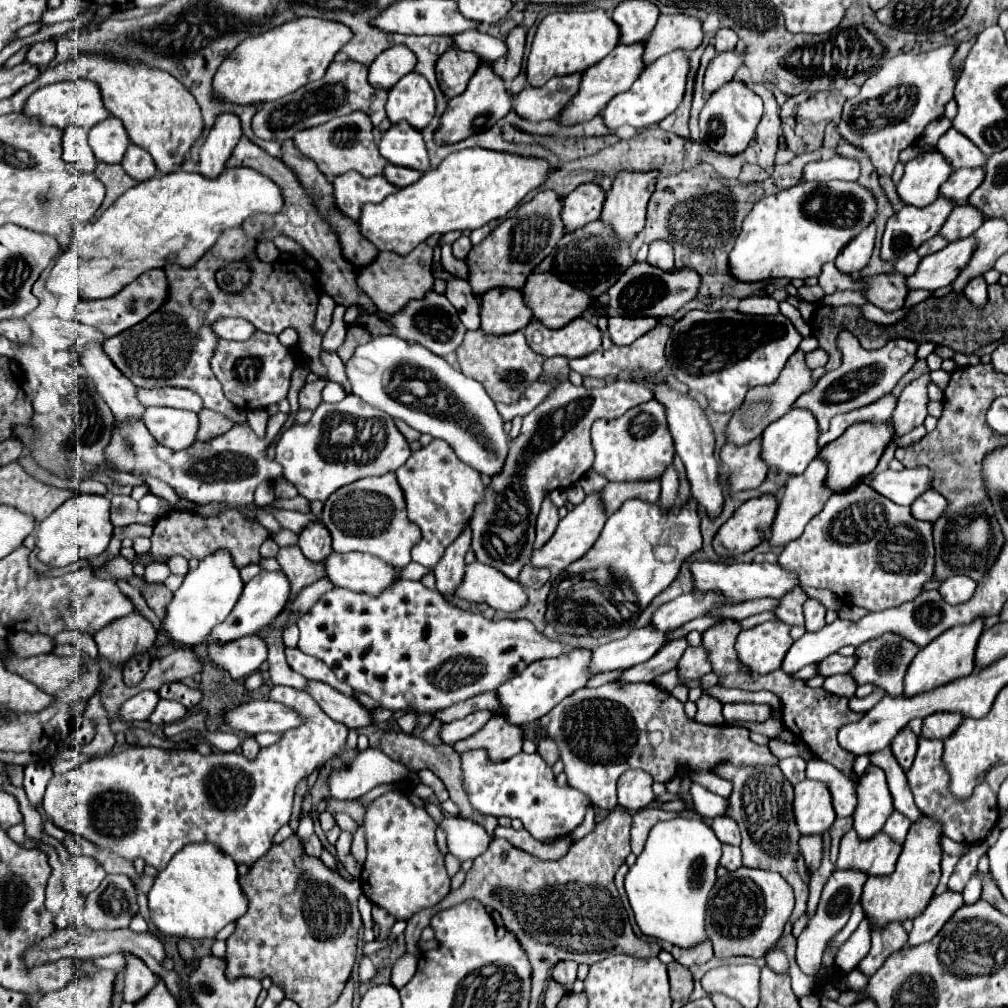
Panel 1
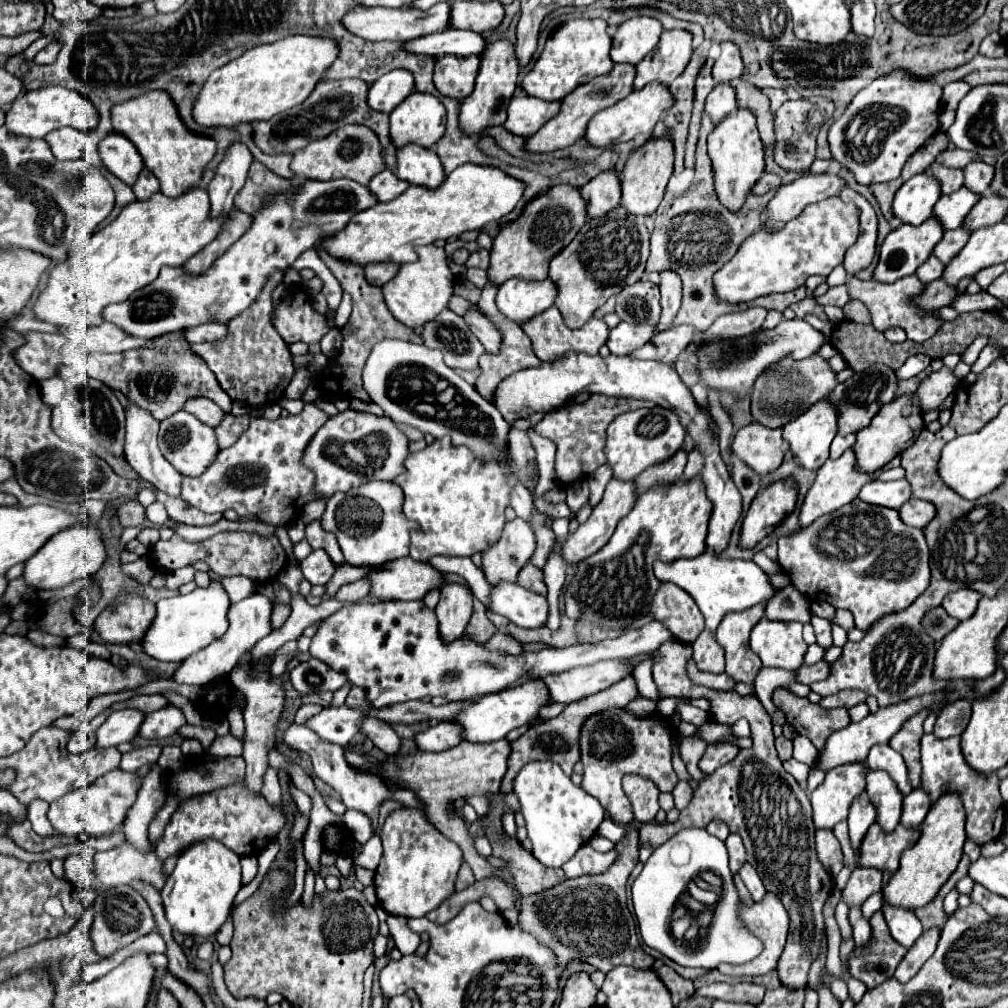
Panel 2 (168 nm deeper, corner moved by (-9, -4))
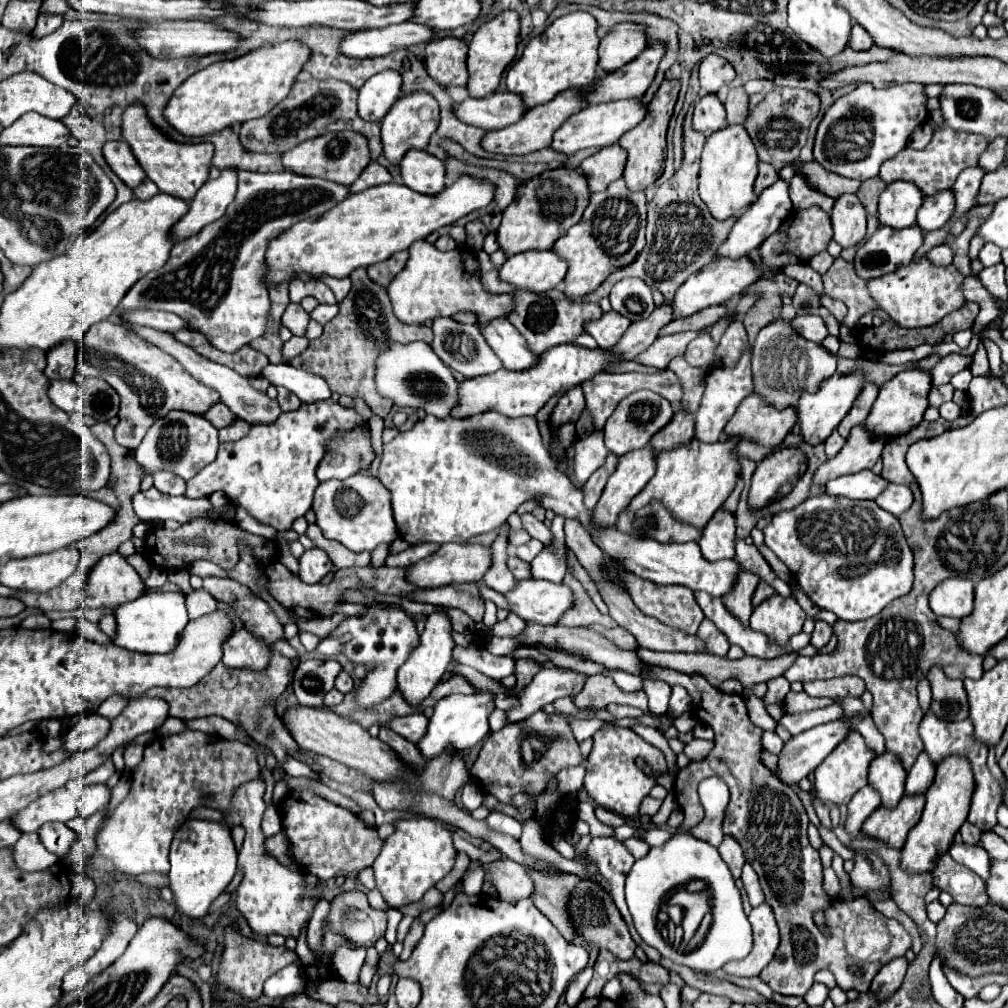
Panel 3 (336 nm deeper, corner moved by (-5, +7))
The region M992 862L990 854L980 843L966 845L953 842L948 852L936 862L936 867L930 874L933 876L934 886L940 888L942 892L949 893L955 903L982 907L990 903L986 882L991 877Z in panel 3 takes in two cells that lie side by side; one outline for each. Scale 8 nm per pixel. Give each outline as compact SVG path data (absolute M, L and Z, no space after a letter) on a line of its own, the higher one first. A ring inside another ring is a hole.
M953 842L953 845L948 849L948 853L954 861L972 870L984 882L988 882L991 877L993 860L990 858L988 851L981 847L980 843L977 845L966 845L966 843L957 844Z
M948 852L943 857L940 857L940 860L936 862L936 867L930 874L933 876L934 886L940 888L942 892L949 893L955 903L972 907L982 907L990 903L986 882L972 870L954 861Z

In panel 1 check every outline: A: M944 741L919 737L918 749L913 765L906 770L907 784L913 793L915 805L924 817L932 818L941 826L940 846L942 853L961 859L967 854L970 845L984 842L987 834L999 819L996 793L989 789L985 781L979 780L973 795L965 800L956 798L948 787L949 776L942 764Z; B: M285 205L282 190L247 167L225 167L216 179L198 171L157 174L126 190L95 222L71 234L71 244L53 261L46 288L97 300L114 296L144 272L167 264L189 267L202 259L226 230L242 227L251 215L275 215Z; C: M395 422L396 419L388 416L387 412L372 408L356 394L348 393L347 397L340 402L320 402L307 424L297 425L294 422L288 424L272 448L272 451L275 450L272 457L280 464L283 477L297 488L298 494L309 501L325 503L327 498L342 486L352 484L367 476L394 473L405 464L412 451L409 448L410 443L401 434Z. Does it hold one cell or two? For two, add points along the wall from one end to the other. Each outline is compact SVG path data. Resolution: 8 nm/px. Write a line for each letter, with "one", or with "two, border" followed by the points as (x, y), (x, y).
A: two, border (942, 835), (946, 835), (955, 841), (970, 844)
B: one
C: one

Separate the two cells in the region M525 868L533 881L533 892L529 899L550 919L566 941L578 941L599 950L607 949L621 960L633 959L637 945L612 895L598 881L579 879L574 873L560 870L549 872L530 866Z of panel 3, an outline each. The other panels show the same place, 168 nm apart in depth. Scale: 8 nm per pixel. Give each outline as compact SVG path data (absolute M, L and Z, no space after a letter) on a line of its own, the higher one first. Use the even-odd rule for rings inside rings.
M530 866L525 868L533 881L533 892L529 899L550 919L566 941L576 941L569 921L567 899L579 881L578 875L560 870L549 872Z
M588 878L579 879L567 899L567 911L576 941L599 950L607 949L609 953L613 953L621 960L633 959L637 945L612 895L598 881Z

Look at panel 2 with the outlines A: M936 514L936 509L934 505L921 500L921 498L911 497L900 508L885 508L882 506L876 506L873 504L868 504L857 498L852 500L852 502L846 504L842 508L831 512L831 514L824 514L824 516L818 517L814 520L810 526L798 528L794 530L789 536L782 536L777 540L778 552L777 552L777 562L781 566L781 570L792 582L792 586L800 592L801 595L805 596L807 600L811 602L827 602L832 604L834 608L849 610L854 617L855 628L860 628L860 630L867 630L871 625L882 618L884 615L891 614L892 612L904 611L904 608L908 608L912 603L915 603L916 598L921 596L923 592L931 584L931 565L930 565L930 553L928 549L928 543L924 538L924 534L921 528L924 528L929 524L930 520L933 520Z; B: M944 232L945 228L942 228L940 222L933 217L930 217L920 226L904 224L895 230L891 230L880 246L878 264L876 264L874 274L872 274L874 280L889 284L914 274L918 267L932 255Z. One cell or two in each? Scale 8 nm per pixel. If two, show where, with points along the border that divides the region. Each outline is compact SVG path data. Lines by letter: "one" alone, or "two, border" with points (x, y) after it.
A: two, border (897, 509), (899, 517), (906, 524), (920, 529)
B: one

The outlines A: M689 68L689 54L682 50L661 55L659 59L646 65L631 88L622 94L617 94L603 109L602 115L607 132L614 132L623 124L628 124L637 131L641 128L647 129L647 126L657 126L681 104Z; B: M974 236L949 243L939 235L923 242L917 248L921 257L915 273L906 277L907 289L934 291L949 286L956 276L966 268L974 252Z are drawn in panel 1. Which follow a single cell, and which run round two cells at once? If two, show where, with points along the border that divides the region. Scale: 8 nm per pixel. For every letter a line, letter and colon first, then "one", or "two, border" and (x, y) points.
A: one
B: two, border (950, 243), (935, 251), (921, 259)

